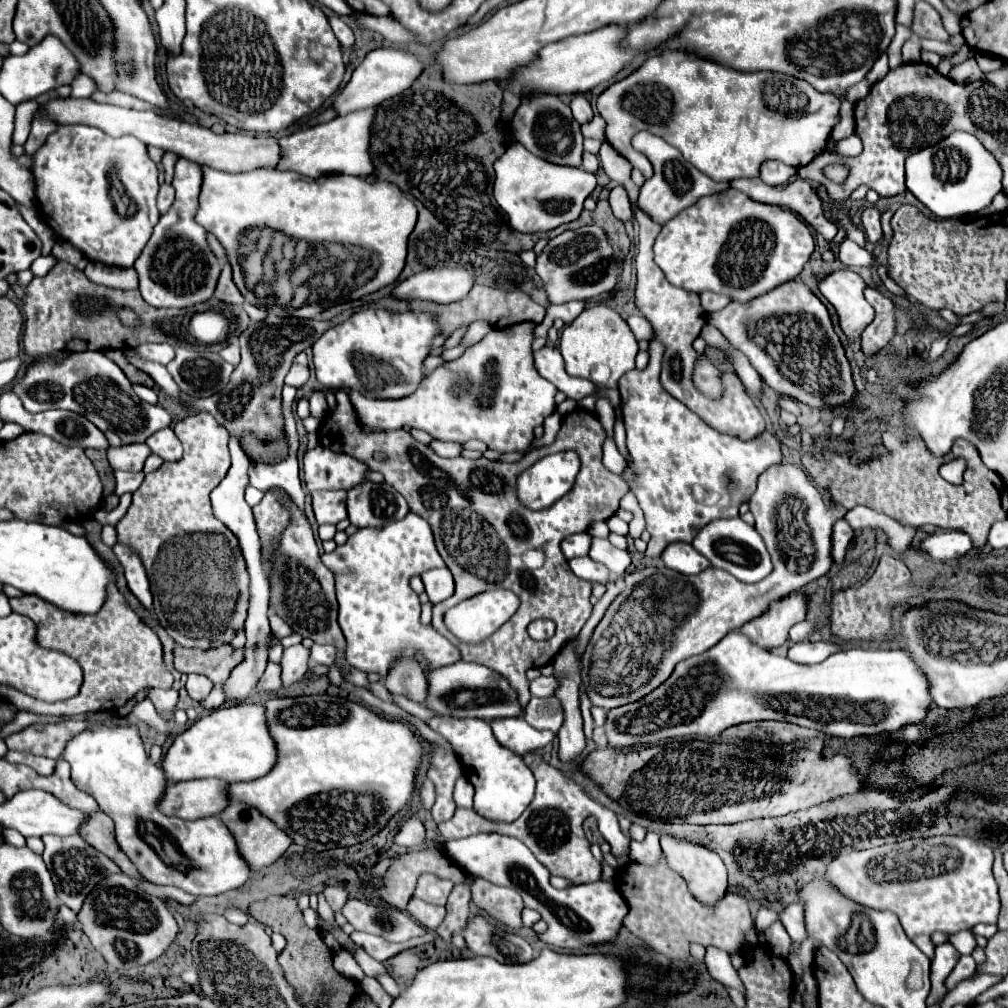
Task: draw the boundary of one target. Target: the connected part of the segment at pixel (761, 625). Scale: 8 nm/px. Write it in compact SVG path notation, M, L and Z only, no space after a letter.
M796 591L768 605L766 613L748 621L742 631L764 649L780 647L788 639L788 631L798 621L804 621L808 611L808 593Z

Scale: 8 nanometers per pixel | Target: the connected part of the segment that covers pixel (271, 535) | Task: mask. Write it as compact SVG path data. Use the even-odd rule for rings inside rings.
M266 491L264 499L254 507L254 519L256 519L256 525L258 525L260 541L266 547L274 545L274 541L280 537L280 529L284 529L290 521L288 511L276 499L278 499L276 493Z

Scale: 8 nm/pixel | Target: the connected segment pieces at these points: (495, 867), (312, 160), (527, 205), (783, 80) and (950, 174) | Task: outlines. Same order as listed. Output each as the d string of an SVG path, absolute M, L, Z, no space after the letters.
M482 833L466 839L456 839L446 843L448 855L470 873L488 879L494 885L504 885L520 891L520 897L528 909L540 913L540 917L548 923L548 931L540 935L540 939L554 947L564 949L580 949L588 945L596 945L602 941L610 941L616 937L622 927L622 919L628 913L628 905L624 897L620 897L618 889L610 881L584 883L566 889L554 889L550 885L548 869L536 861L532 851L518 841L516 837L500 835L500 833Z
M374 107L352 111L348 115L336 117L334 121L320 123L316 127L308 127L288 137L282 137L278 141L282 147L282 159L276 169L296 171L312 179L326 173L342 173L342 175L356 175L356 177L372 175L372 161L368 157L368 141L370 141L370 127L372 127L374 115L376 115Z
M520 143L508 145L506 153L496 161L494 199L506 213L508 223L520 233L538 233L570 223L580 217L582 203L596 187L596 177L578 167L560 167L532 155Z
M664 51L646 59L646 63L626 79L610 85L598 97L596 107L606 121L608 143L622 153L632 167L640 169L646 179L652 177L652 165L646 155L634 151L630 145L630 139L642 129L660 135L710 179L732 181L738 177L758 177L760 165L768 159L776 159L792 167L808 165L826 149L830 131L838 123L840 99L832 93L820 93L810 83L784 73L742 73L710 59L686 57L684 51Z
M956 131L934 147L926 147L906 159L906 187L936 217L956 219L974 215L992 203L994 195L1002 191L1002 169L996 157L972 133Z

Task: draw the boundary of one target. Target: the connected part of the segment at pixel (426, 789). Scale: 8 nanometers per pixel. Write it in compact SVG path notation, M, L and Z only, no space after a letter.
M428 777L425 778L424 782L422 783L422 789L420 789L420 799L422 799L422 807L424 809L430 809L432 805L434 805L435 801L435 789L434 784Z

